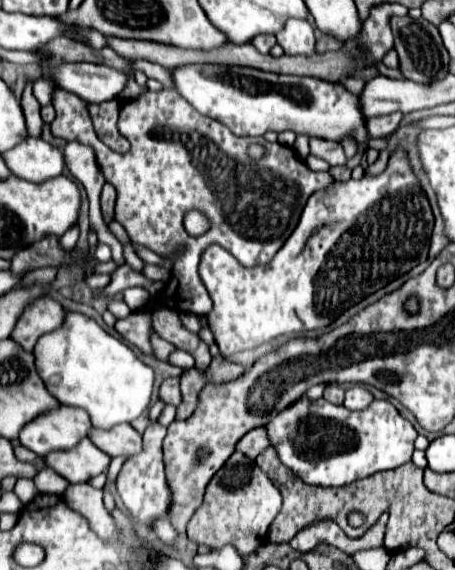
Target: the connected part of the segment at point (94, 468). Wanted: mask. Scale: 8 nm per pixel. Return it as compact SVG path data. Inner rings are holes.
M90 438L82 440L78 448L72 448L70 452L52 452L46 456L46 464L56 470L60 476L64 476L70 484L88 482L90 478L102 474L110 466L110 456L98 450Z

